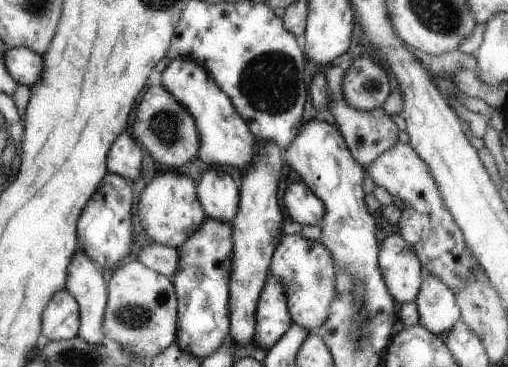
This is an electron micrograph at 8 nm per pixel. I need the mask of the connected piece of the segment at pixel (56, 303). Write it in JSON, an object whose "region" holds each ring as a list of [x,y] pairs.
{"region":[[[66,289],[56,292],[42,314],[41,334],[52,341],[78,335],[81,315],[78,302]]]}

